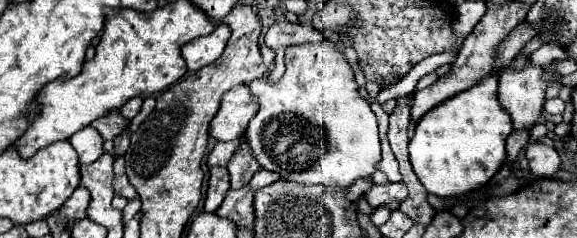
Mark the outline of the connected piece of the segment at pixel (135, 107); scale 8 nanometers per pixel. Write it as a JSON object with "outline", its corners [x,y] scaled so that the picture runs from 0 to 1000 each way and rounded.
{"outline":[[[236,408],[236,416],[229,416],[229,424],[222,424],[211,458],[208,458],[208,483],[215,492],[215,500],[229,500],[239,466],[243,466],[243,450],[246,450],[246,416],[243,408]]]}

